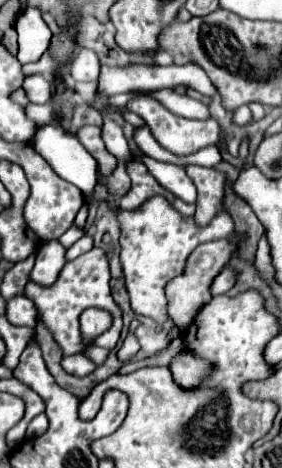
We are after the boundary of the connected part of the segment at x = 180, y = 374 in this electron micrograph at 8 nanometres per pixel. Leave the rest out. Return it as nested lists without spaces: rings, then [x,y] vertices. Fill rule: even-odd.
[[[187,352],[177,354],[171,362],[171,368],[175,380],[179,380],[183,388],[193,388],[195,384],[199,384],[199,376],[207,372],[207,364],[203,364],[203,360],[195,360],[195,356],[187,356]]]

